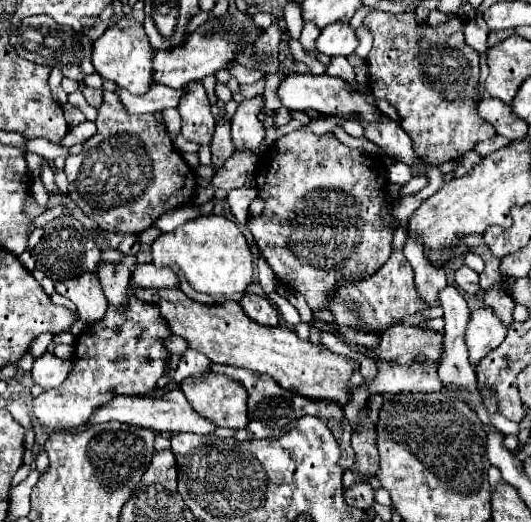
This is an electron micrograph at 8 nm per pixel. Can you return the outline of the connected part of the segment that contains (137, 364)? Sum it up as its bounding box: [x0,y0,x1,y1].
[34,264,178,430]

